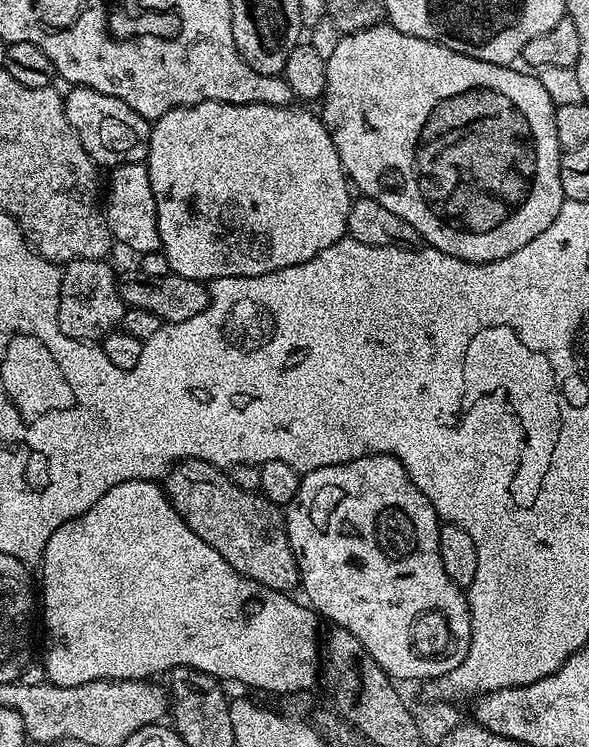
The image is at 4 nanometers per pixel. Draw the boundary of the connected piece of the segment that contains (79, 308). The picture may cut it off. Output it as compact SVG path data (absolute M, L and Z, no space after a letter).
M82 258L72 260L69 264L63 265L60 273L60 297L58 298L58 326L60 332L66 334L71 340L83 340L85 342L100 342L105 336L120 328L120 320L124 317L125 302L120 296L118 275L108 265L107 259L91 260Z

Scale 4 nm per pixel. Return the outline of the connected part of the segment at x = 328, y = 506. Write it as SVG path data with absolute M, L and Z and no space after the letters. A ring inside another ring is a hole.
M369 454L351 460L345 464L335 464L334 466L322 466L313 472L303 473L298 494L286 506L284 525L288 531L288 545L292 548L292 553L296 559L296 565L300 571L300 588L308 595L307 603L321 617L329 620L329 625L345 628L362 646L368 651L368 656L382 666L382 670L387 676L392 677L393 681L400 680L439 680L440 677L453 672L456 667L466 658L466 650L470 650L470 638L472 637L472 619L468 609L468 597L446 574L442 567L442 554L438 554L438 538L440 537L441 519L436 515L434 506L414 486L414 482L408 477L408 471L402 466L400 460L393 456L383 454Z

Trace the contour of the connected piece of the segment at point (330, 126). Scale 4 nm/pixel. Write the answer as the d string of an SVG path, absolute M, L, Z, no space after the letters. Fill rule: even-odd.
M391 26L367 28L361 32L341 35L334 54L330 54L322 97L322 119L328 133L332 135L349 181L355 187L357 184L363 195L374 198L382 206L386 206L386 210L398 214L398 218L406 218L406 222L414 226L425 245L437 248L459 260L469 260L471 264L484 264L488 260L506 258L514 254L514 250L522 250L526 242L538 238L538 234L542 234L542 230L546 230L546 226L550 226L550 222L558 218L558 210L565 202L560 181L562 149L558 134L554 130L556 104L548 93L547 86L536 77L539 75L524 72L519 72L516 66L491 64L463 56L462 53L443 48L432 40L402 34Z

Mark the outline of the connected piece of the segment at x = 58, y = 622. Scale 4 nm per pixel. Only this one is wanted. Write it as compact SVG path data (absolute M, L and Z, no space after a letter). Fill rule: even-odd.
M155 479L151 480L127 480L126 482L118 482L118 486L114 486L110 490L106 490L106 494L102 494L102 498L98 498L98 502L94 502L94 506L90 506L90 510L86 510L77 520L72 520L68 524L58 526L58 530L54 530L54 534L50 534L50 542L46 542L46 550L42 557L42 565L44 564L44 592L42 588L42 620L44 616L44 624L48 627L48 644L52 649L45 654L42 659L42 667L46 673L47 679L51 683L58 686L82 686L86 682L94 682L95 680L143 680L152 678L155 672L167 673L174 668L193 668L199 672L205 672L211 676L219 678L221 681L237 680L240 684L249 684L252 688L261 688L264 692L304 692L307 688L312 688L318 684L318 640L316 644L316 620L318 616L315 611L309 610L303 603L292 600L291 595L275 592L266 586L262 586L258 582L254 582L250 578L246 578L238 570L234 570L234 566L230 566L230 562L226 562L226 558L222 558L222 554L218 554L218 550L214 550L214 546L210 546L206 542L202 542L202 538L198 538L198 534L194 534L194 530L190 530L190 526L186 526L182 522L182 518L174 510L174 506L168 500L167 494L164 493L163 487Z

